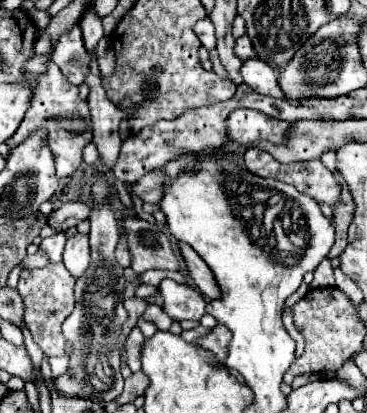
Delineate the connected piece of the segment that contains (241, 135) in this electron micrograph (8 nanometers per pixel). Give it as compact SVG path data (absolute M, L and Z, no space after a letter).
M235 109L231 117L227 117L227 137L239 145L253 145L255 141L281 145L287 141L293 125L291 121L279 121L253 109Z

